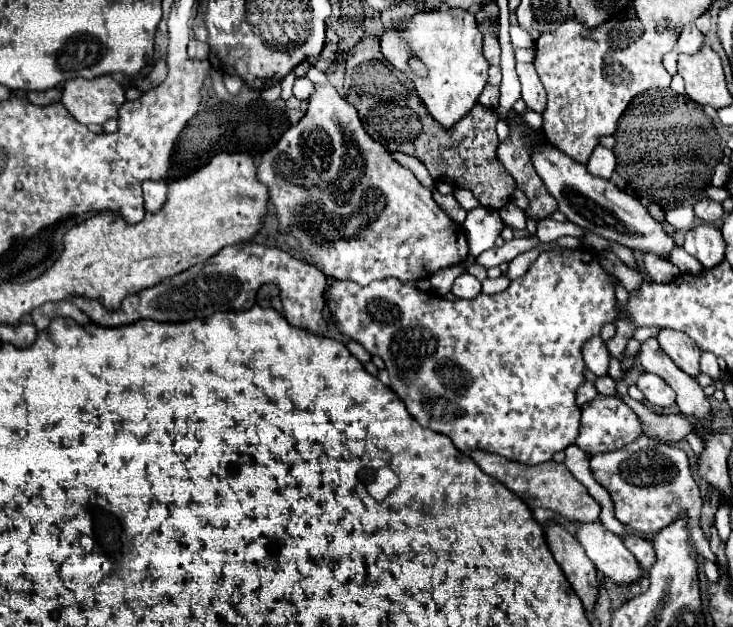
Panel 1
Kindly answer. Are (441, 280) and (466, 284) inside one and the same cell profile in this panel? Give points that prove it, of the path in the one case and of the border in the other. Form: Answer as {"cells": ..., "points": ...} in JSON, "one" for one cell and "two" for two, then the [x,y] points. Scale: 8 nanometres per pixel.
{"cells":"two","points":[[451,292],[452,285],[454,284],[456,277],[459,277],[466,270]]}

